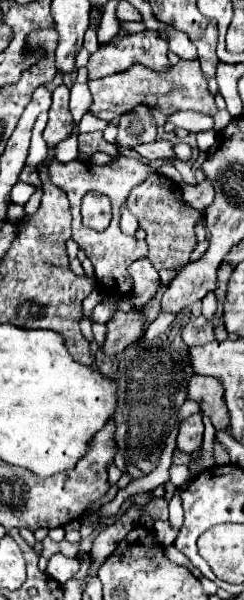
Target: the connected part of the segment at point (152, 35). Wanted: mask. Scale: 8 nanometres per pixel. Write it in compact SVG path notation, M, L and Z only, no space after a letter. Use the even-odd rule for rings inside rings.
M157 31L129 35L119 43L107 43L99 47L99 51L89 57L89 63L87 63L89 79L123 73L135 63L163 73L171 67L167 61L167 51L169 47L159 37Z

